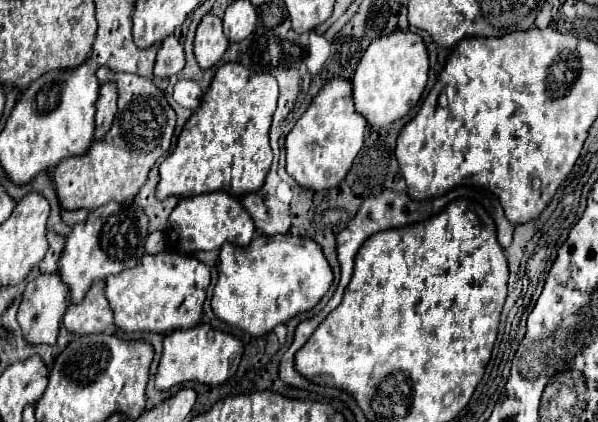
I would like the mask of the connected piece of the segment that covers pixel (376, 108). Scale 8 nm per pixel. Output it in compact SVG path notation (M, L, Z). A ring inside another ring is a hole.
M394 30L388 36L376 38L364 52L352 78L356 110L372 128L382 128L404 118L420 100L428 82L428 50L420 34Z

